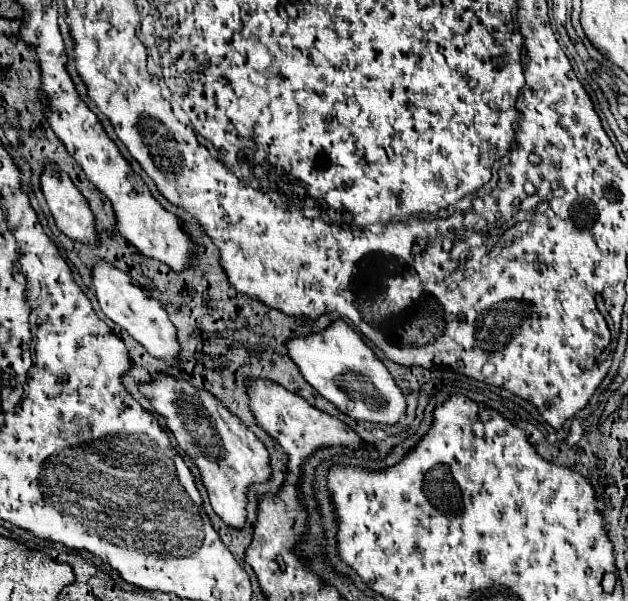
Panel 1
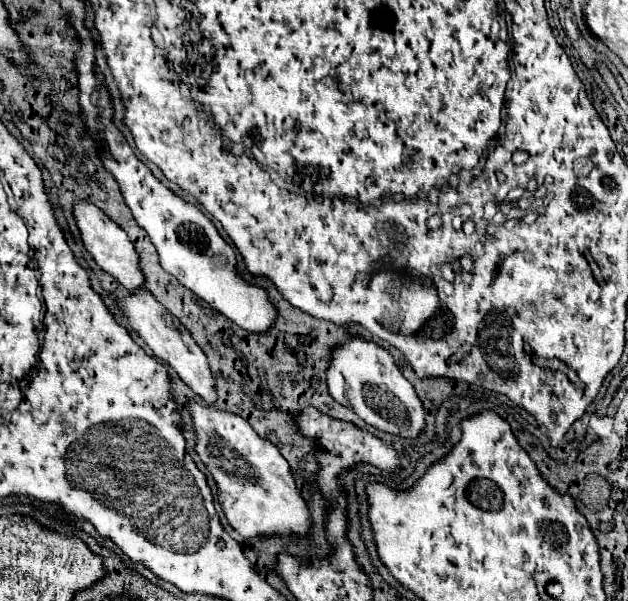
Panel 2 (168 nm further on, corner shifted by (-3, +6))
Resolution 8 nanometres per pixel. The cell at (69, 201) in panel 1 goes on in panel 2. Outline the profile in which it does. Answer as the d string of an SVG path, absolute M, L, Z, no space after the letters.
M78 199L78 203L74 203L74 207L72 207L72 215L74 215L74 221L80 229L82 243L88 249L88 253L94 257L98 267L102 267L104 271L114 275L116 281L120 285L128 287L128 289L142 287L144 285L144 275L140 271L138 255L136 255L136 249L130 243L128 235L112 219L108 219L104 215L104 211L100 211L100 207L92 205L88 199Z

